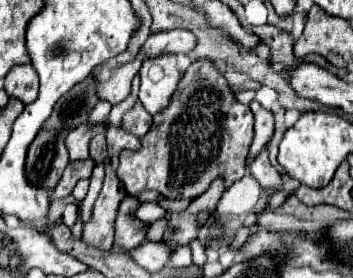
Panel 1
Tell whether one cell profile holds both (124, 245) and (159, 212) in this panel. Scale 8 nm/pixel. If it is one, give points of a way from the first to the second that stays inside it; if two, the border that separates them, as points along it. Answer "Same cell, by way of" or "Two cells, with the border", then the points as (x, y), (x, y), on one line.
Two cells, with the border (141, 203), (138, 210), (136, 210), (136, 218), (139, 218), (140, 220), (143, 220), (144, 222), (151, 224)

